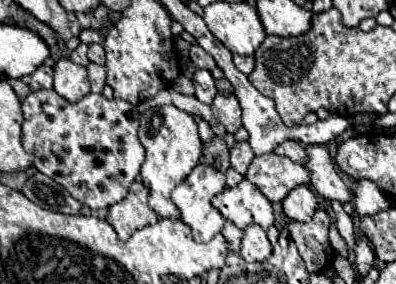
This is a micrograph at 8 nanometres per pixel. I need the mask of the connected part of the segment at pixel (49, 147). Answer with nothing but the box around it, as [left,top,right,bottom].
[22,90,144,210]

